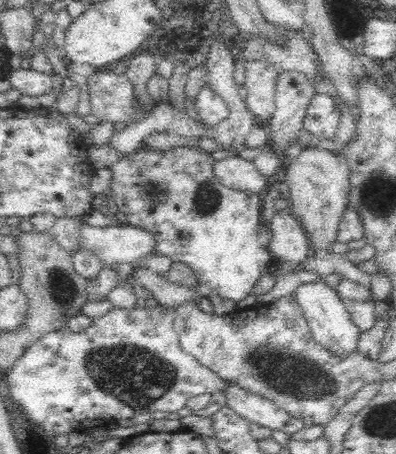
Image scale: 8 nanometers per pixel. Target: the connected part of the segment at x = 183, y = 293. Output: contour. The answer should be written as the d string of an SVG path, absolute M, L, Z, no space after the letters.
M134 264L132 277L138 281L144 289L148 289L160 306L176 308L186 301L199 301L203 292L194 291L186 286L172 284L166 281L164 275L152 271L146 265Z

